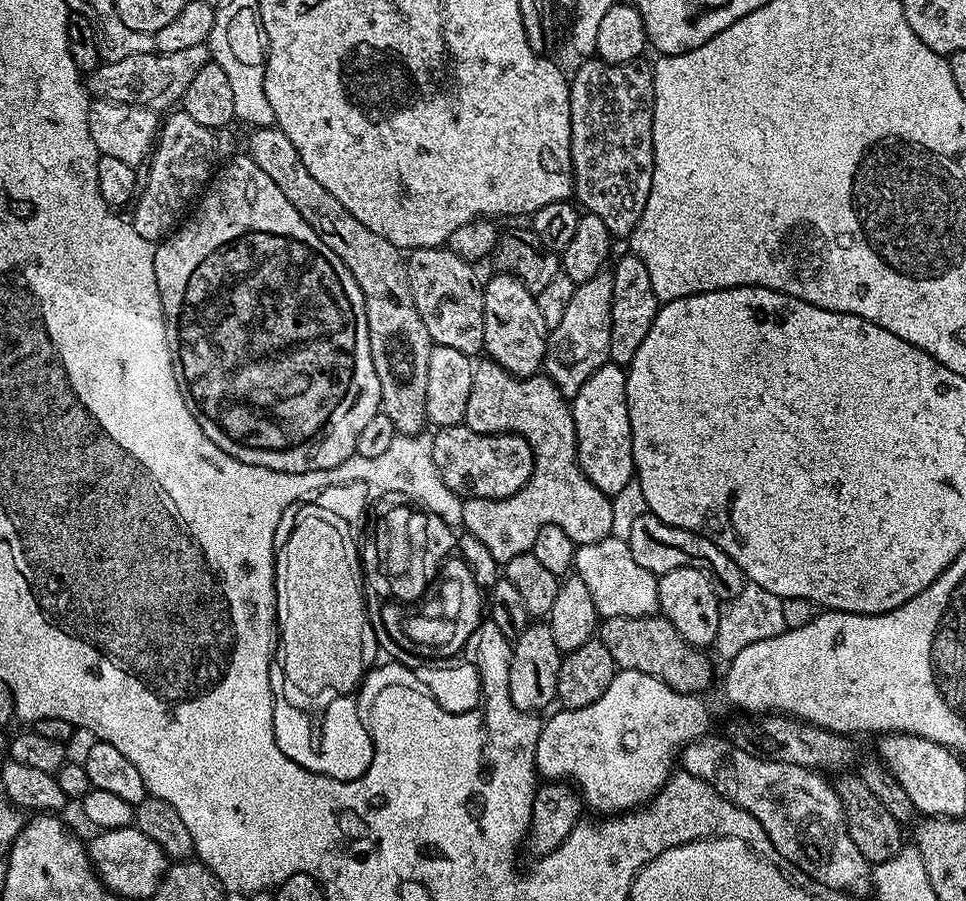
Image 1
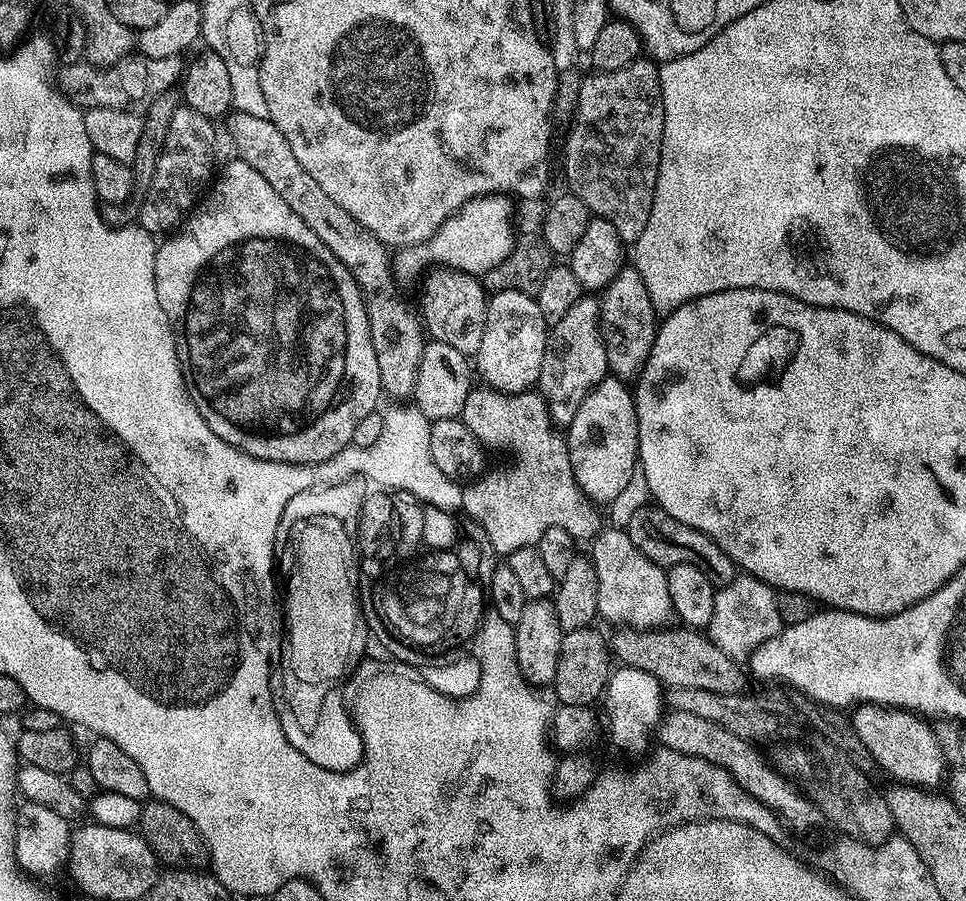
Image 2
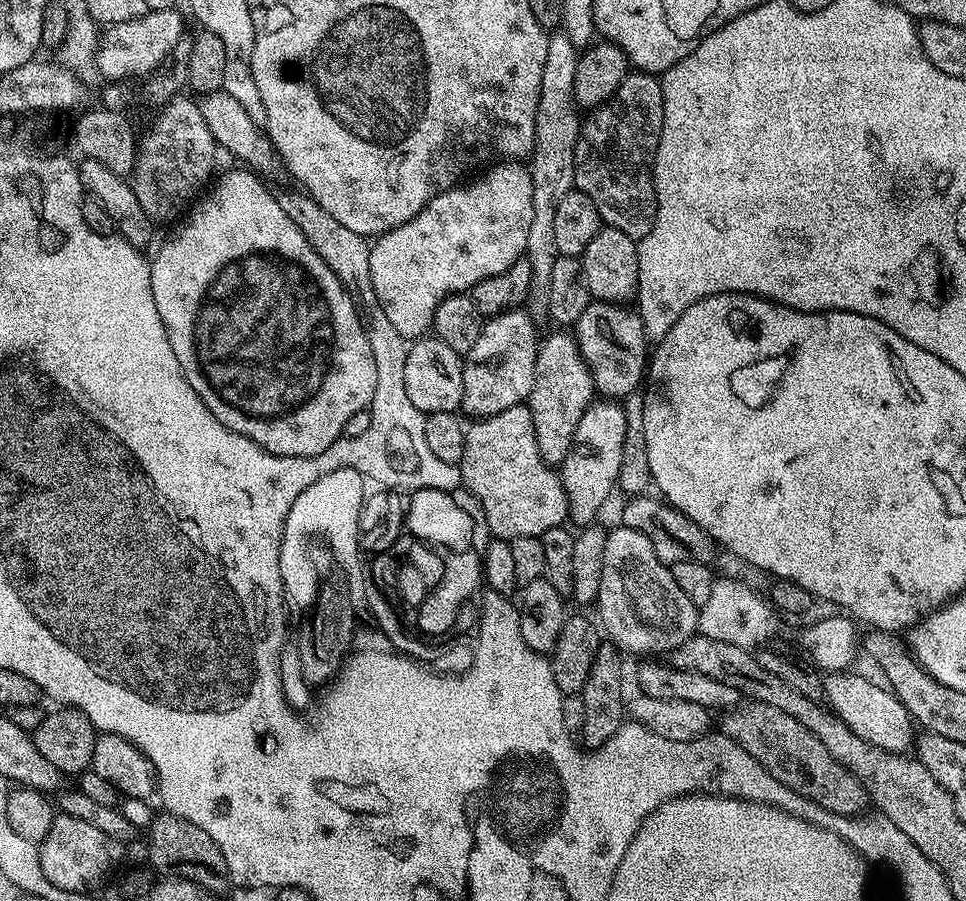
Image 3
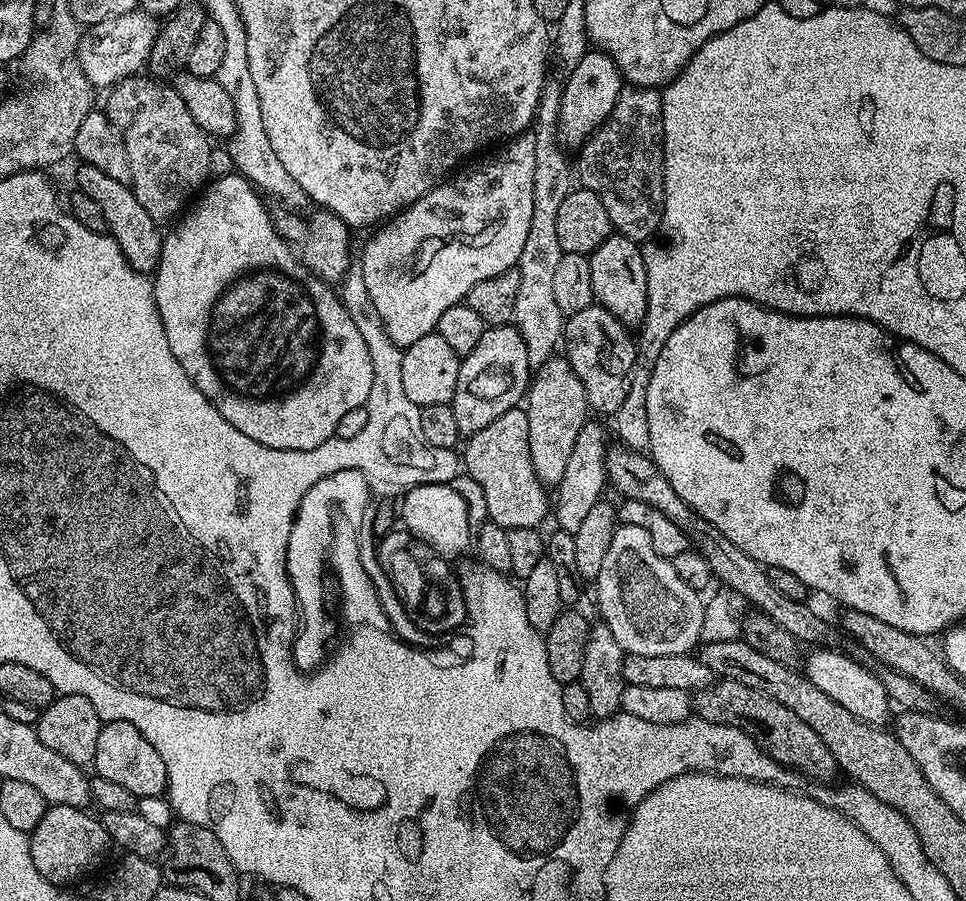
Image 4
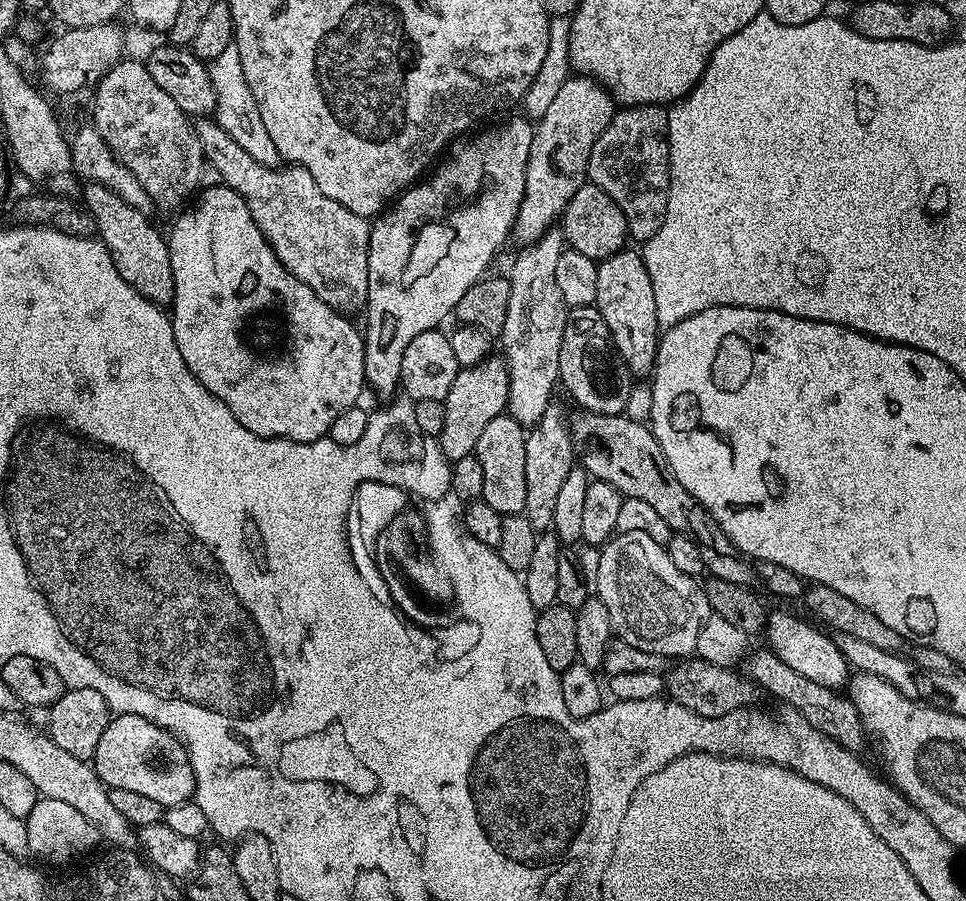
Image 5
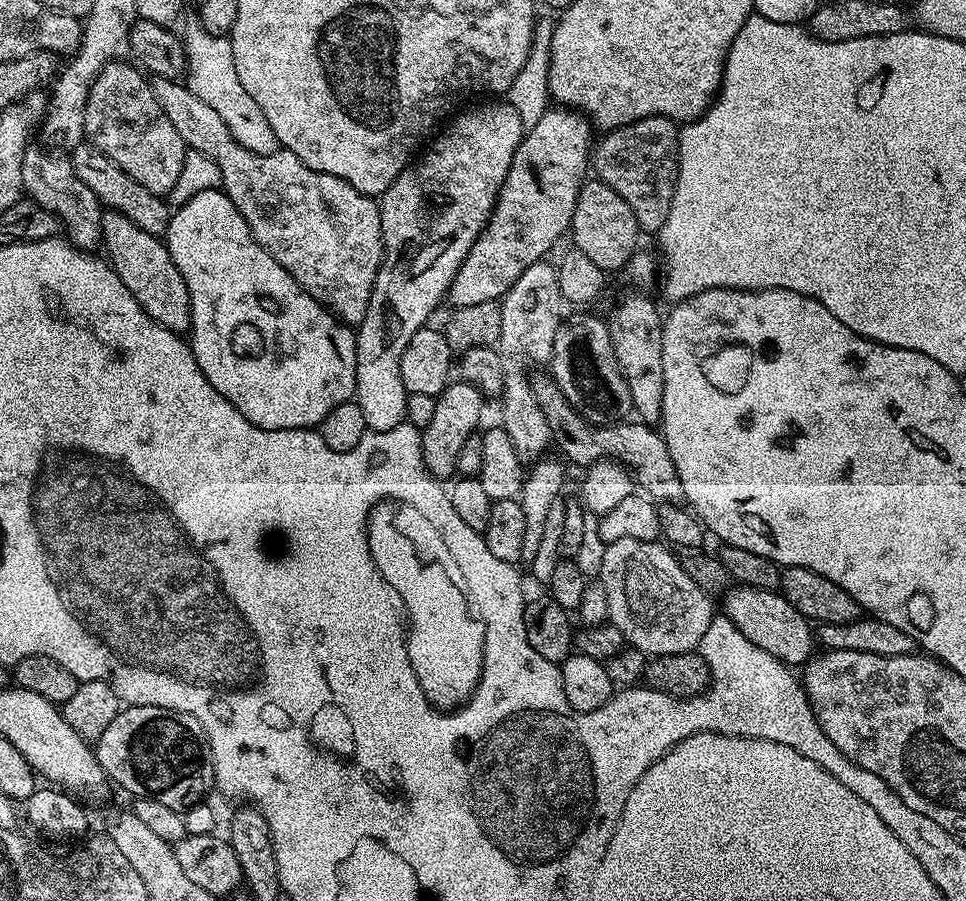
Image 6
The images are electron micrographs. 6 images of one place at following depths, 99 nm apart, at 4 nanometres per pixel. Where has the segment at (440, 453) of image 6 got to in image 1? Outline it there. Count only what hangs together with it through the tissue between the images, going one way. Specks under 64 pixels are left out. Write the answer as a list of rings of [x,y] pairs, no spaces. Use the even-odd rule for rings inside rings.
[[[492,274],[484,284],[484,352],[515,376],[534,376],[541,371],[548,349],[549,329],[542,322],[535,295],[513,276]]]

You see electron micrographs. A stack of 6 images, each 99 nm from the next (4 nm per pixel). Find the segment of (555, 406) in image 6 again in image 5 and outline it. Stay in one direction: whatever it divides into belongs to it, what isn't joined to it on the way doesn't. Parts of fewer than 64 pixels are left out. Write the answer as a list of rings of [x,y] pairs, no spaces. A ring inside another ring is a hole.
[[[576,410],[573,416],[571,413],[566,423],[579,467],[592,480],[614,486],[625,498],[647,502],[672,527],[673,533],[689,536],[704,552],[709,577],[745,586],[756,580],[753,561],[739,552],[715,518],[674,478],[674,470],[670,470],[670,462],[666,462],[666,454],[662,454],[662,446],[658,446],[658,438],[647,423],[639,424],[623,414],[607,416],[583,410]]]

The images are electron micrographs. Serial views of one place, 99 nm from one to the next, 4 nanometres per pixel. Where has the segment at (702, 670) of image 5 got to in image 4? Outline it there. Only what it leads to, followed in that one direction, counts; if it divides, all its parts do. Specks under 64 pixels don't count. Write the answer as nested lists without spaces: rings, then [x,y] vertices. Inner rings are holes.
[[[720,678],[710,687],[699,689],[692,696],[692,706],[699,719],[743,728],[745,732],[755,734],[760,749],[784,768],[820,780],[816,782],[828,782],[832,775],[837,775],[836,759],[830,750],[826,750],[826,742],[822,742],[822,738],[818,738],[818,734],[814,734],[814,730],[810,730],[810,726],[798,718],[798,714],[786,710],[782,702],[770,698],[770,694],[762,694],[762,690]]]

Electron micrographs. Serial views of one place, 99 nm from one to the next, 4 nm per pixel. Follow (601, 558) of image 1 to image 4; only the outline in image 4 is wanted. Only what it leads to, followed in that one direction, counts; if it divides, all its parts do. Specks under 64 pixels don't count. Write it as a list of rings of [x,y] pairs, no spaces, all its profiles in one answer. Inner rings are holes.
[[[629,524],[617,527],[594,588],[600,603],[599,619],[610,626],[624,653],[686,656],[701,643],[705,601],[678,578],[672,562],[654,550],[646,530]]]

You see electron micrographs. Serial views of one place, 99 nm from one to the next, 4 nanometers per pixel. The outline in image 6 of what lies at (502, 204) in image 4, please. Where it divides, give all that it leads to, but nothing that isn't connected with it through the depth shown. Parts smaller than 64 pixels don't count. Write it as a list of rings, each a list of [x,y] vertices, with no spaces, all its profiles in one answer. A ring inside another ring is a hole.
[[[501,102],[501,104],[484,104],[481,108],[472,108],[469,112],[461,111],[459,114],[451,117],[452,125],[423,149],[422,155],[415,162],[409,163],[404,169],[404,173],[389,186],[384,195],[379,197],[380,221],[382,222],[382,234],[384,235],[384,263],[380,265],[376,281],[374,282],[374,290],[370,294],[370,302],[366,310],[366,318],[358,326],[355,333],[356,338],[356,390],[354,393],[354,402],[362,410],[362,414],[366,414],[366,422],[369,429],[373,432],[385,432],[394,426],[405,423],[406,420],[406,402],[408,401],[408,391],[404,389],[402,382],[402,350],[406,350],[406,342],[410,342],[410,338],[414,338],[414,334],[418,334],[420,328],[425,327],[429,323],[428,320],[432,316],[432,311],[439,306],[448,295],[448,288],[452,285],[452,279],[458,274],[458,270],[462,266],[462,262],[466,258],[466,254],[474,246],[476,237],[488,223],[493,208],[496,207],[496,196],[500,193],[502,182],[506,178],[506,174],[510,170],[510,162],[514,162],[514,154],[518,150],[518,146],[522,142],[526,129],[522,126],[522,118],[518,118],[518,110],[513,104]]]

